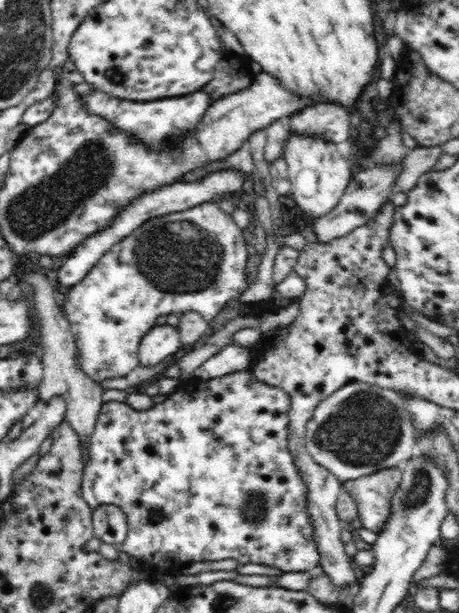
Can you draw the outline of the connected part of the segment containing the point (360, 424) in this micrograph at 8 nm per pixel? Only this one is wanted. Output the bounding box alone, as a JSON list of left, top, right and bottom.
[305,382,418,483]

